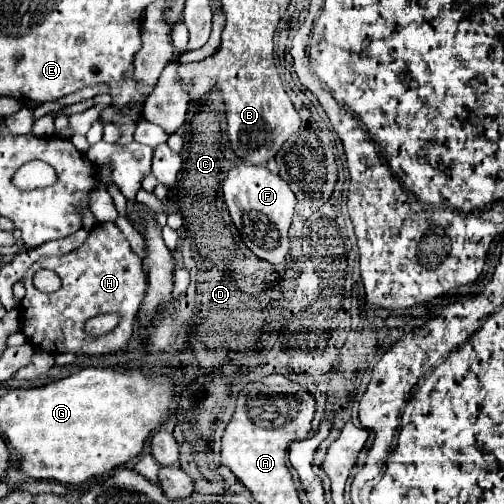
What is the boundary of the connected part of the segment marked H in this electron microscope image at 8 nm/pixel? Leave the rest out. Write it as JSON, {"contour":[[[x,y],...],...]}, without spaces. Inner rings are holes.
{"contour":[[[102,222],[90,230],[88,240],[78,250],[64,256],[44,256],[34,262],[24,274],[22,284],[26,288],[26,296],[20,304],[22,332],[34,348],[52,354],[108,354],[126,348],[132,336],[134,314],[138,314],[140,302],[148,288],[148,278],[142,270],[140,258],[134,256],[118,226],[114,222]],[[40,268],[48,268],[62,278],[62,288],[58,292],[42,294],[34,288],[32,274]],[[108,312],[118,312],[122,316],[114,332],[96,340],[88,338],[84,334],[86,320]]]}

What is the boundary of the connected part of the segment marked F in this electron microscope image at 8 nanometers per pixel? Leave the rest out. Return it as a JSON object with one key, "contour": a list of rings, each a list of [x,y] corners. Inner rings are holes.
{"contour":[[[240,164],[228,172],[222,190],[224,190],[224,202],[230,210],[230,216],[244,244],[258,258],[270,264],[280,264],[290,248],[288,228],[292,224],[292,214],[296,204],[296,196],[290,190],[290,186],[280,176],[274,176],[266,166]]]}

